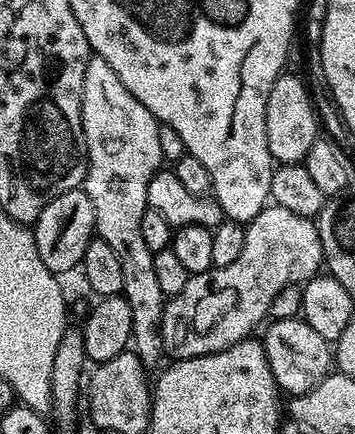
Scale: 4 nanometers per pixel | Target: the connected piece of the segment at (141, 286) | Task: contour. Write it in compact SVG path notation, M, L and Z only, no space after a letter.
M95 55L89 56L86 63L86 75L82 83L80 96L80 110L82 111L82 127L84 128L84 145L88 149L88 174L84 177L82 186L86 195L90 195L90 203L94 203L96 216L95 236L99 240L110 243L110 251L118 255L118 263L122 267L122 283L124 284L123 297L130 303L132 312L132 339L131 348L139 355L145 367L159 366L160 357L165 356L163 339L160 338L160 320L166 302L162 286L154 275L154 259L150 247L142 239L142 215L148 210L148 188L150 179L161 172L165 164L162 150L158 144L158 127L160 122L126 87L122 87L122 79L114 75L114 67L106 63L106 59Z

